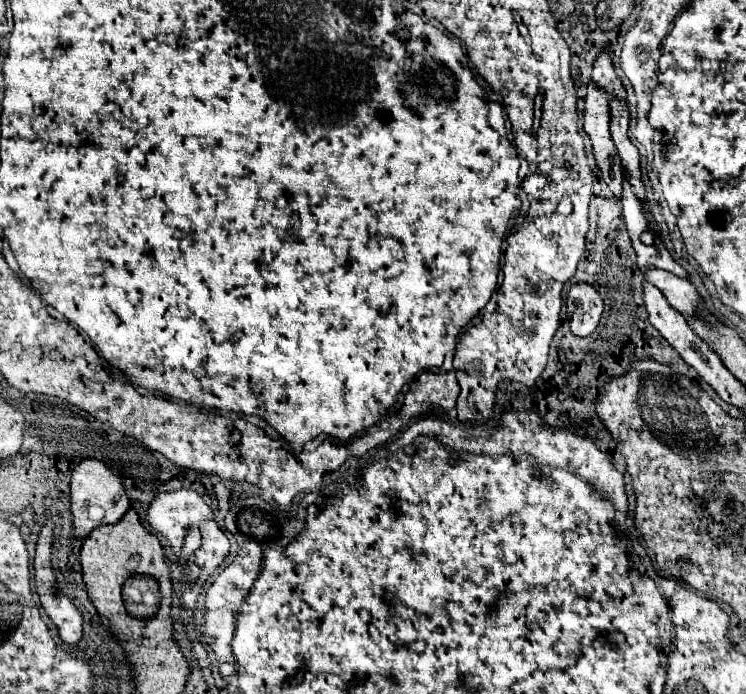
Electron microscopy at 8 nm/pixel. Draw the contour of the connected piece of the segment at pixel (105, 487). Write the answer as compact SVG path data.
M82 460L74 472L72 472L72 478L70 478L70 512L72 512L72 526L74 526L74 538L82 540L86 538L96 526L100 524L86 524L86 518L88 518L88 508L90 506L98 506L102 508L104 516L102 516L102 524L116 524L124 514L126 510L130 508L130 502L128 502L128 496L122 488L122 482L120 478L100 460Z

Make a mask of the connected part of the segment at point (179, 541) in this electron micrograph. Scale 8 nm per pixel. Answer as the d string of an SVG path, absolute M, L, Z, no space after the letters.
M182 488L176 492L156 494L148 506L146 520L170 542L170 548L178 554L180 546L184 544L184 536L188 534L188 524L200 526L202 520L208 524L214 520L214 516L198 492Z

